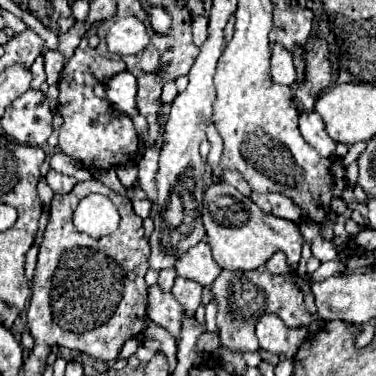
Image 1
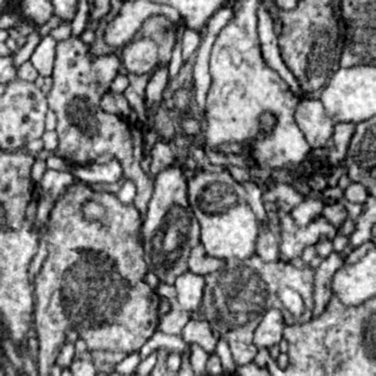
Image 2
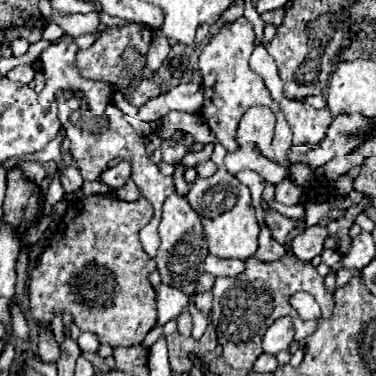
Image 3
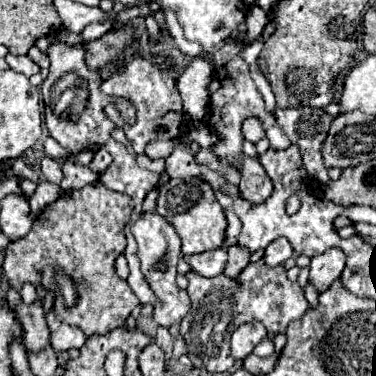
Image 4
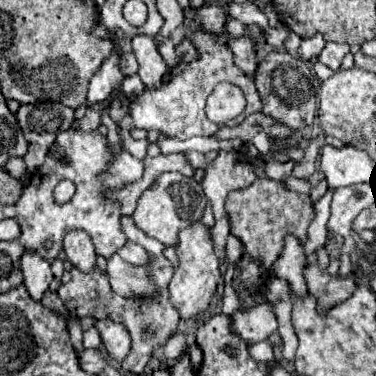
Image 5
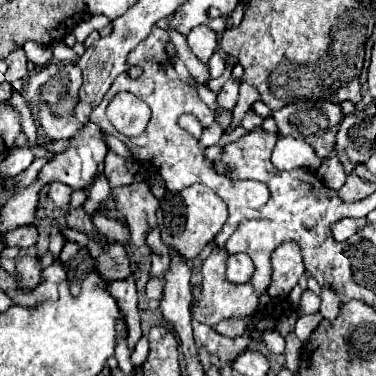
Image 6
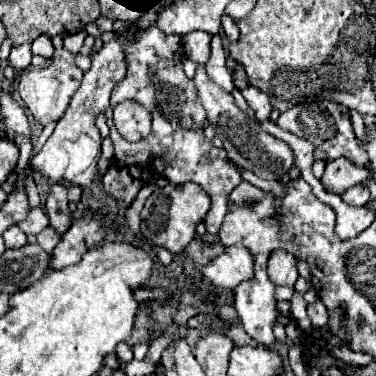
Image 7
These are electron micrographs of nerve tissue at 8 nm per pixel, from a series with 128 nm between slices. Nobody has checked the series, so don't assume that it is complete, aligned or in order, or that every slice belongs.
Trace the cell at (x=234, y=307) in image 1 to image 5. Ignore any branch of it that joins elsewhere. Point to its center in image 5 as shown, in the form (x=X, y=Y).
(x=149, y=322)

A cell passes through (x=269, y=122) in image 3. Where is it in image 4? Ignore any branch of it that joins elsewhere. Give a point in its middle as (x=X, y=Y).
(x=252, y=128)

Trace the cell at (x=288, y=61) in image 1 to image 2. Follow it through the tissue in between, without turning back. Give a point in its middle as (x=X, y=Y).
(x=270, y=43)

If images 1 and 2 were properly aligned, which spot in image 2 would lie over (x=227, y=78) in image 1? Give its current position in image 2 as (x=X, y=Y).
(x=222, y=71)

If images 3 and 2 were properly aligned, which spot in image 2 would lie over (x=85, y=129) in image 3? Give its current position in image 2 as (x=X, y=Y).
(x=70, y=125)

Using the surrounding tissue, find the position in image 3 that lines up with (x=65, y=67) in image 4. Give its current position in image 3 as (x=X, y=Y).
(x=61, y=73)

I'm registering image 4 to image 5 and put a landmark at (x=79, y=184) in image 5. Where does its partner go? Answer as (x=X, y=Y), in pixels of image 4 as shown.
(x=272, y=191)

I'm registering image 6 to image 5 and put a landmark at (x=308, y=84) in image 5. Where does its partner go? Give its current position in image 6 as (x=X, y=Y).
(x=43, y=95)

